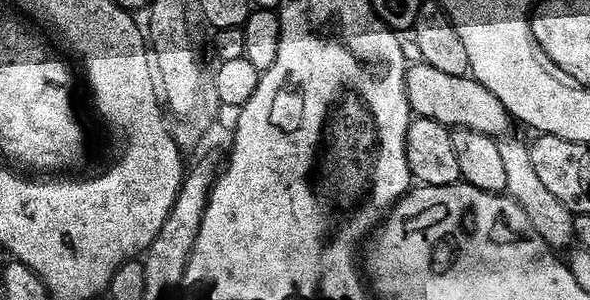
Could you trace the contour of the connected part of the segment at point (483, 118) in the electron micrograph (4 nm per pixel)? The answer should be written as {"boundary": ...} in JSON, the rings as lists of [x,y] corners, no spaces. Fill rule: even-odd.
{"boundary":[[[423,61],[409,64],[406,69],[406,96],[410,110],[415,116],[432,121],[440,121],[448,128],[467,127],[476,133],[495,137],[506,137],[511,134],[512,116],[506,112],[504,105],[496,96],[484,89],[477,79],[469,74],[452,76],[434,69]]]}

